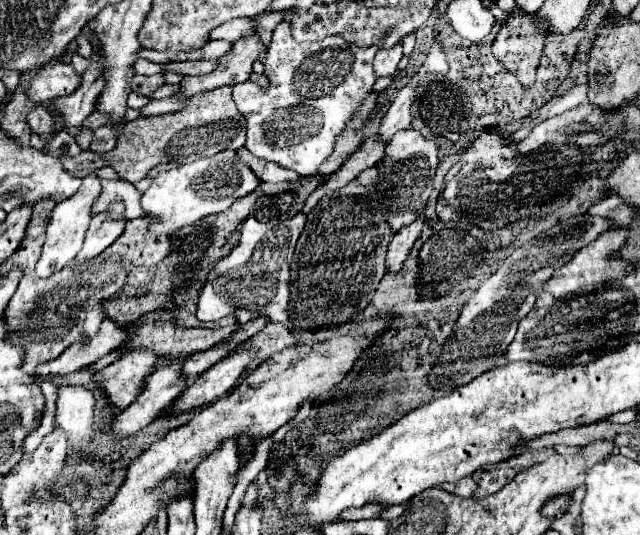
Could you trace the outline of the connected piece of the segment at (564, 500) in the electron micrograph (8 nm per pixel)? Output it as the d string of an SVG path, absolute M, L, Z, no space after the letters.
M562 495L562 497L558 497L558 499L550 499L550 501L542 507L542 515L548 517L548 519L558 519L558 517L562 517L562 515L568 511L570 503L572 503L572 497L570 497L570 495Z

